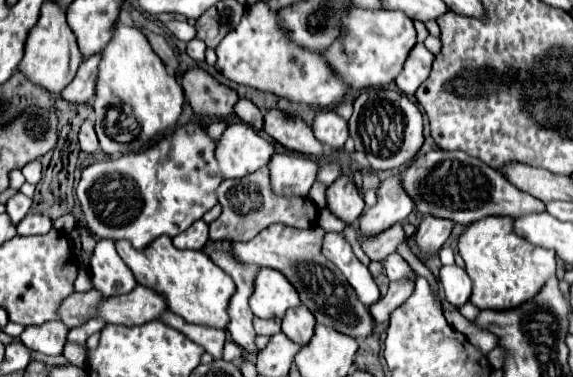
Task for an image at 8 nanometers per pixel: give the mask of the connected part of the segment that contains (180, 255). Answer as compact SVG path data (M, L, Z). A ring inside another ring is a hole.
M160 236L144 250L134 250L128 240L116 240L120 258L134 272L138 284L154 288L168 300L168 308L192 324L206 324L212 328L226 328L226 304L234 294L232 278L218 268L204 252L182 252L174 248L170 236Z

